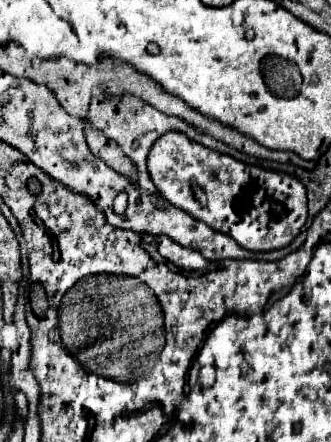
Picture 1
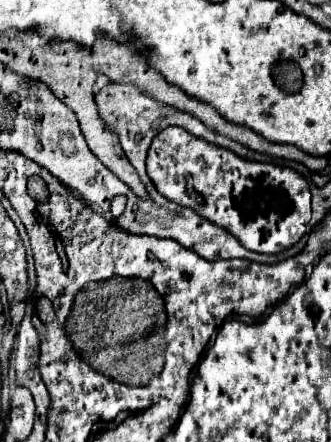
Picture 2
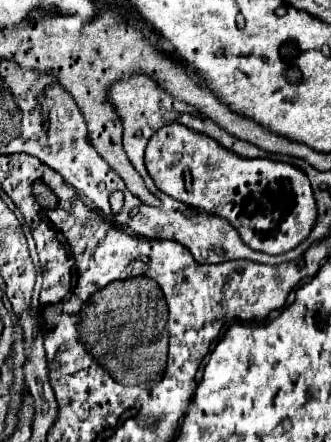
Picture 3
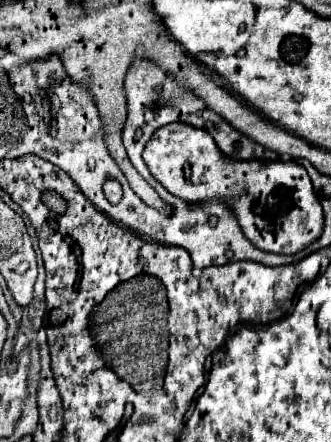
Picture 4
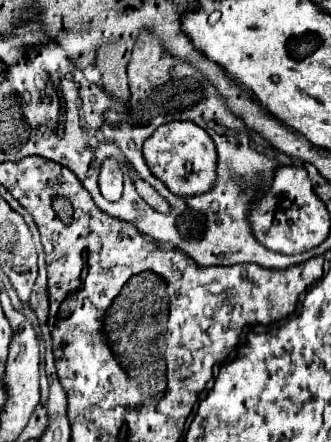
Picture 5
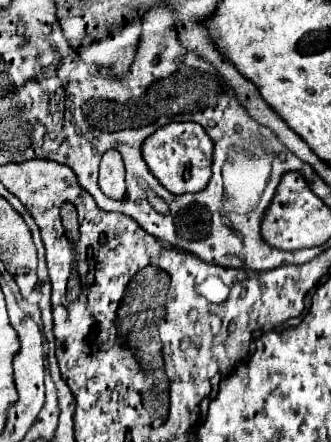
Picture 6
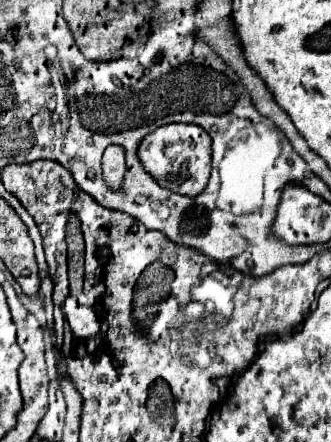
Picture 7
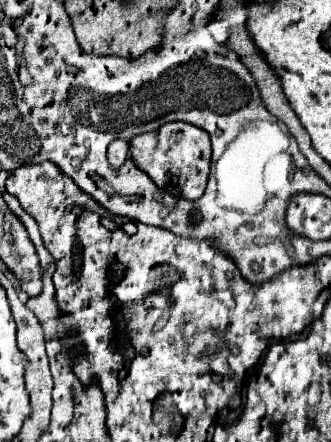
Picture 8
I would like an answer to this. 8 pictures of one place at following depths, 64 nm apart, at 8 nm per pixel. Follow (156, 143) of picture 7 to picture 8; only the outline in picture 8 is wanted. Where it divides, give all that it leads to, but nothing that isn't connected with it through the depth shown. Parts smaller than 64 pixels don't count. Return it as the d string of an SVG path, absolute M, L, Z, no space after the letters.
M168 122L154 132L132 138L130 156L158 188L166 188L172 194L182 194L192 200L204 194L210 172L210 136L202 128L186 122Z

